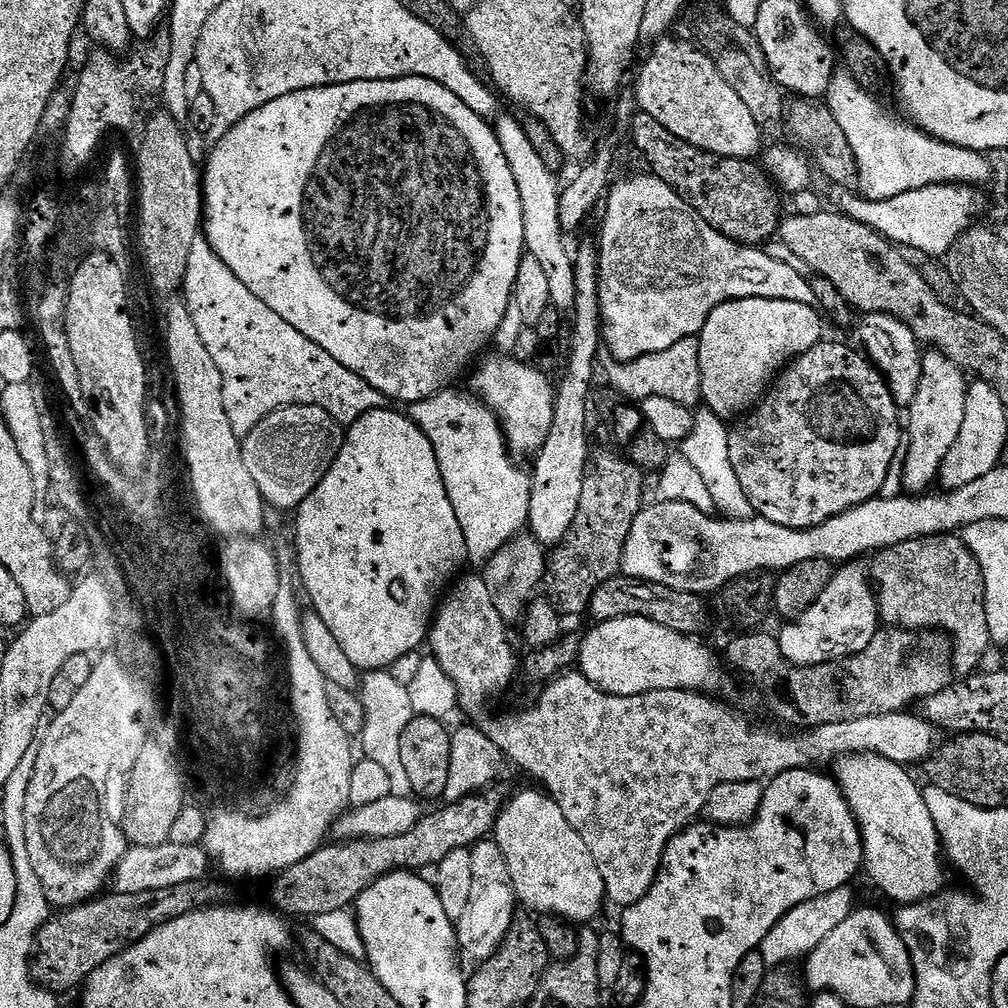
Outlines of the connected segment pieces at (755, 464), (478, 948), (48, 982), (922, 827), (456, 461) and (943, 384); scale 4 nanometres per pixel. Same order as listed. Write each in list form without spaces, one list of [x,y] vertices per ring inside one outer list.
[[[821,342],[814,345],[810,350],[806,350],[806,354],[797,356],[783,372],[779,373],[759,403],[747,415],[737,419],[731,425],[728,433],[730,466],[734,466],[734,474],[738,474],[738,482],[742,482],[742,490],[746,490],[746,498],[750,498],[750,506],[754,506],[756,515],[770,522],[778,522],[778,526],[813,528],[862,502],[874,500],[880,495],[883,483],[886,482],[887,472],[891,470],[894,456],[897,453],[902,433],[902,412],[892,399],[885,379],[876,370],[871,360],[868,356],[857,352],[852,348],[847,348],[844,344]]]
[[[495,839],[479,840],[470,849],[474,858],[474,882],[470,893],[470,902],[462,918],[455,920],[456,943],[465,957],[483,962],[492,957],[502,946],[512,921],[518,915],[518,901],[514,882],[510,878],[510,866],[506,854],[496,845]]]
[[[191,880],[166,890],[145,890],[143,894],[113,891],[86,904],[57,911],[36,935],[36,950],[32,957],[32,979],[42,988],[57,994],[79,989],[88,977],[110,958],[122,954],[146,934],[182,914],[221,903],[224,888],[204,880]]]
[[[869,752],[841,756],[834,768],[836,785],[844,792],[860,827],[866,876],[868,872],[881,894],[889,896],[896,906],[916,904],[937,895],[945,887],[946,857],[921,785],[916,785],[915,778],[908,773],[911,771],[898,762],[890,762],[890,758]]]
[[[456,390],[436,392],[430,398],[419,400],[417,404],[411,405],[410,415],[422,434],[430,438],[430,446],[434,446],[450,506],[454,506],[454,514],[458,514],[458,526],[462,526],[462,534],[466,538],[468,560],[480,566],[495,552],[502,550],[502,546],[506,546],[515,536],[525,531],[530,510],[532,478],[525,469],[523,472],[516,465],[519,463],[508,451],[508,441],[504,439],[504,432],[496,421],[496,415],[475,396],[463,396],[460,392],[452,391]]]
[[[928,350],[923,353],[922,358],[922,376],[920,376],[920,384],[918,384],[917,394],[913,398],[908,407],[906,414],[906,433],[909,436],[910,446],[908,448],[908,454],[905,455],[905,464],[903,468],[903,489],[910,494],[922,494],[929,488],[928,486],[935,485],[935,482],[939,479],[940,467],[942,462],[946,458],[946,454],[950,454],[950,446],[954,446],[954,442],[958,442],[958,434],[962,430],[962,418],[966,418],[966,394],[968,393],[968,386],[970,383],[969,377],[957,366],[954,362],[950,362],[950,358],[946,358],[946,354],[935,350]]]

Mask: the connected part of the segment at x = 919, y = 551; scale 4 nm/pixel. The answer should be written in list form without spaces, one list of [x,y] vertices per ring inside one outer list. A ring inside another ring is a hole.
[[[956,534],[923,536],[898,546],[884,548],[871,557],[870,580],[874,585],[879,619],[890,628],[909,628],[912,632],[939,630],[950,637],[952,667],[957,677],[971,676],[993,647],[990,626],[986,622],[986,590],[982,570],[967,548],[963,539]]]

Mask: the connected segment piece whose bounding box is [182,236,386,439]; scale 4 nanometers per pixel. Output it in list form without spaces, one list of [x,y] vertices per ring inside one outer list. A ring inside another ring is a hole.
[[[205,237],[196,239],[193,249],[190,250],[182,296],[206,350],[222,374],[223,406],[236,437],[243,439],[246,434],[250,434],[254,426],[262,422],[263,418],[290,405],[318,406],[346,428],[351,427],[358,417],[385,407],[386,398],[380,391],[374,390],[374,386],[370,386],[365,380],[343,367],[326,350],[318,347],[271,311],[266,302],[251,294],[250,290],[238,281],[233,271],[218,258]]]

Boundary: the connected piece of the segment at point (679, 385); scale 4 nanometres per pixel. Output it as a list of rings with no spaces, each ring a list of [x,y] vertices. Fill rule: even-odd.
[[[695,336],[682,338],[670,350],[659,351],[658,354],[644,355],[640,359],[619,361],[611,358],[603,361],[602,368],[608,376],[607,383],[620,393],[621,397],[633,396],[636,402],[646,398],[670,398],[670,402],[696,406],[701,403],[700,395],[700,342]]]

